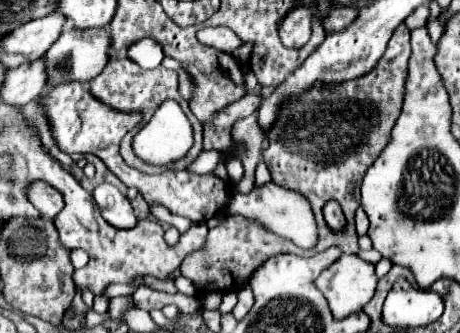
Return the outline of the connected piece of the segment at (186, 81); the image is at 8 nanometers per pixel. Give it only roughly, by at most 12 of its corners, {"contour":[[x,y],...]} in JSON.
{"contour":[[180,69],[180,95],[186,101],[192,99],[192,77]]}

